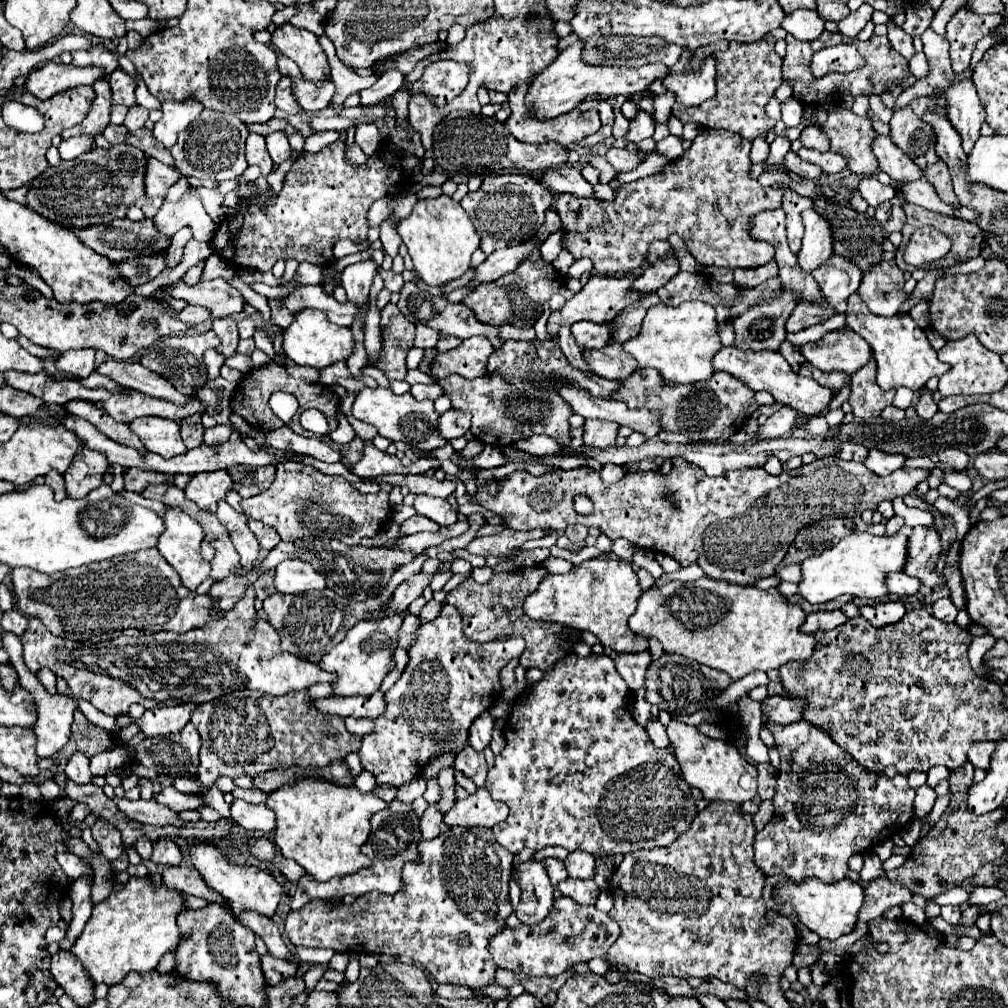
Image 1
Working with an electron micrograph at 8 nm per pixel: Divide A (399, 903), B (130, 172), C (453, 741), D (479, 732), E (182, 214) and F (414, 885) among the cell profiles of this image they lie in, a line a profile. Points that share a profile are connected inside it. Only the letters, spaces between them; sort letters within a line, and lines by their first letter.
A F
B
C
D
E

